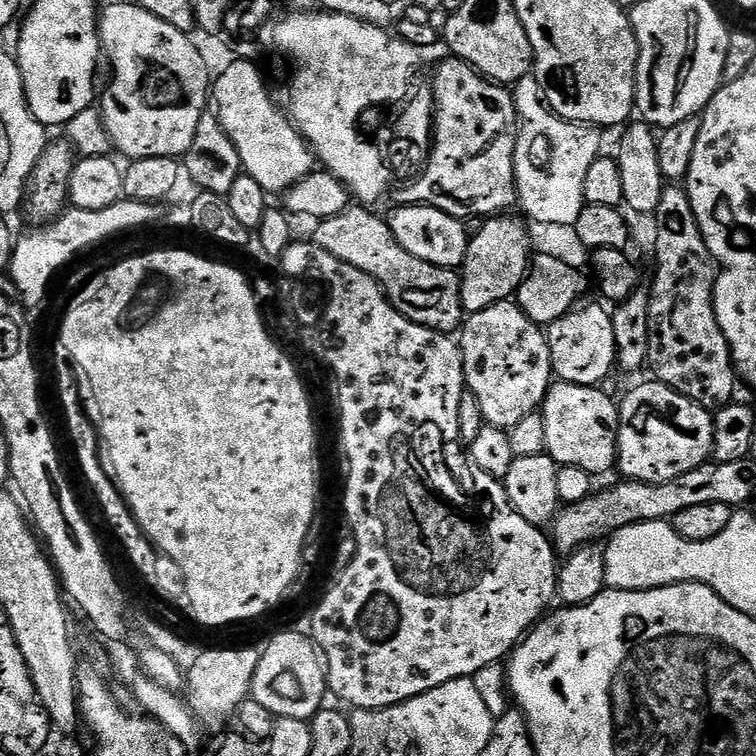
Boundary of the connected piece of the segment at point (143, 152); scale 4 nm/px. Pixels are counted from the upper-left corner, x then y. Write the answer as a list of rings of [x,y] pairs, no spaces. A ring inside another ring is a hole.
[[[139,3],[132,4],[112,4],[108,9],[101,11],[98,16],[98,27],[100,29],[100,46],[105,57],[112,59],[112,81],[108,84],[108,89],[103,89],[102,95],[98,100],[100,115],[104,118],[104,125],[112,139],[113,149],[122,155],[128,156],[129,161],[142,159],[158,158],[159,156],[170,156],[175,158],[183,157],[186,150],[190,150],[190,142],[194,142],[194,134],[198,130],[198,122],[205,119],[206,112],[204,107],[210,104],[210,76],[208,80],[208,64],[204,61],[202,53],[196,49],[196,44],[191,39],[189,33],[178,30],[174,26],[170,26],[170,22],[162,22],[162,18],[158,18],[154,14],[150,14],[147,10],[140,7]]]

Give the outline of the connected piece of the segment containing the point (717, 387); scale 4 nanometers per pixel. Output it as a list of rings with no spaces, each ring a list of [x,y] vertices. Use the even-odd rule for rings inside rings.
[[[665,186],[662,190],[662,198],[658,198],[658,206],[654,213],[654,221],[656,220],[656,273],[652,276],[652,288],[648,292],[648,301],[650,302],[650,326],[648,327],[648,363],[647,367],[652,368],[651,375],[659,380],[661,384],[670,386],[678,394],[682,394],[686,398],[690,398],[694,402],[698,402],[698,406],[715,410],[723,408],[725,404],[733,403],[736,392],[736,384],[738,385],[738,377],[735,367],[732,363],[732,351],[728,349],[726,338],[722,334],[722,330],[718,326],[718,318],[714,310],[714,302],[712,301],[712,289],[715,283],[714,261],[710,250],[706,246],[706,242],[702,238],[702,230],[696,221],[694,214],[694,206],[690,202],[687,191],[680,186]]]

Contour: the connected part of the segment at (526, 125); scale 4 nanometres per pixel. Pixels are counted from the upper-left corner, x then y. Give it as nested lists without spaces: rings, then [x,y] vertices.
[[[531,75],[523,76],[515,84],[514,99],[518,121],[516,198],[519,207],[524,207],[523,215],[533,225],[549,224],[552,228],[571,229],[578,222],[578,214],[585,206],[582,186],[586,182],[586,174],[602,152],[601,133],[587,124],[561,120],[549,111],[543,99],[534,94],[534,80]]]

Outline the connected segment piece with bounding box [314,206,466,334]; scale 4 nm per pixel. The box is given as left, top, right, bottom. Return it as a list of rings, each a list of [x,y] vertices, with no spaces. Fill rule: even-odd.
[[[350,206],[342,214],[319,221],[315,225],[315,244],[335,258],[362,270],[381,288],[399,312],[421,328],[452,334],[463,325],[466,313],[460,301],[460,278],[453,269],[434,266],[414,258],[394,238],[387,219],[375,216],[368,206]]]

